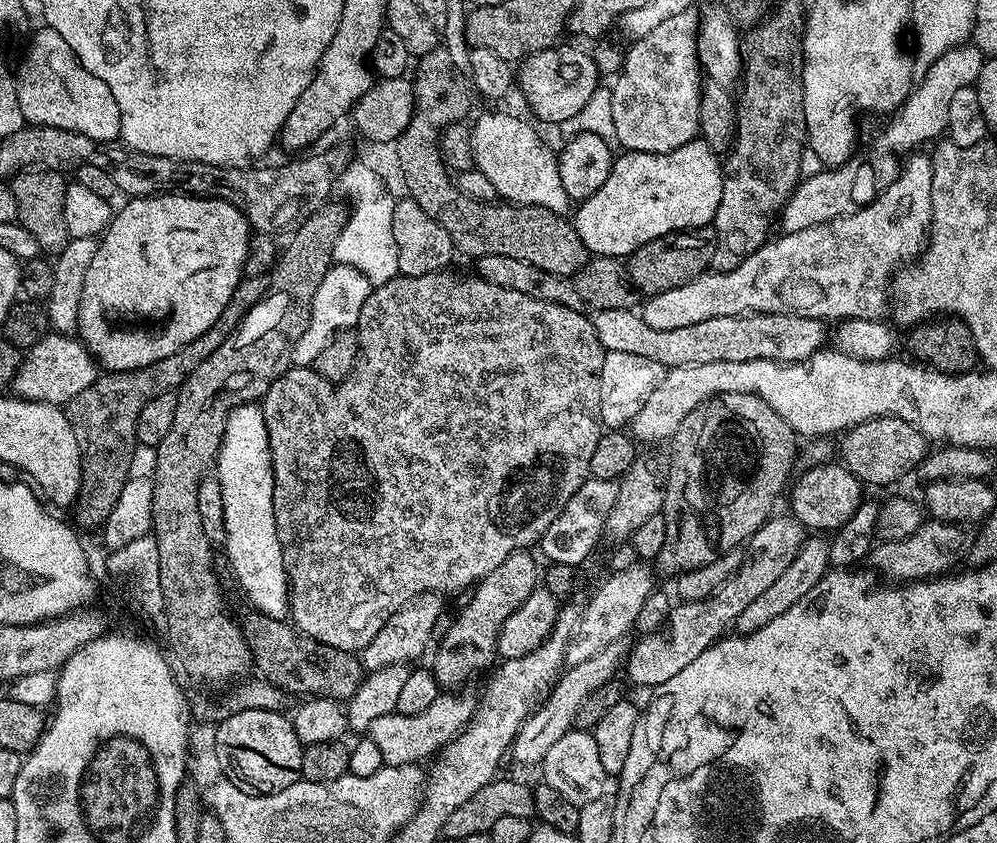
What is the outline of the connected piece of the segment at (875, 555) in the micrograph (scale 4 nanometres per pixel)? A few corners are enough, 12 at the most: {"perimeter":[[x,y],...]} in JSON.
{"perimeter":[[929,519],[877,543],[870,561],[892,582],[939,578],[967,561],[973,529]]}

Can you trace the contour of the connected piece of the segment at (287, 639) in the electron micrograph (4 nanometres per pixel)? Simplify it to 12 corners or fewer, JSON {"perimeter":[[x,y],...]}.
{"perimeter":[[248,610],[259,675],[281,693],[347,702],[366,669],[355,652]]}

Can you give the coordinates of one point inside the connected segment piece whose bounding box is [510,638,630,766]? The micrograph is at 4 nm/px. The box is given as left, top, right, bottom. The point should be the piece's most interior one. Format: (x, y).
(543, 727)

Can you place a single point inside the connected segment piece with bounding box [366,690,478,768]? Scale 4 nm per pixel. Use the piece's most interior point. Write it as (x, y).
(402, 739)

